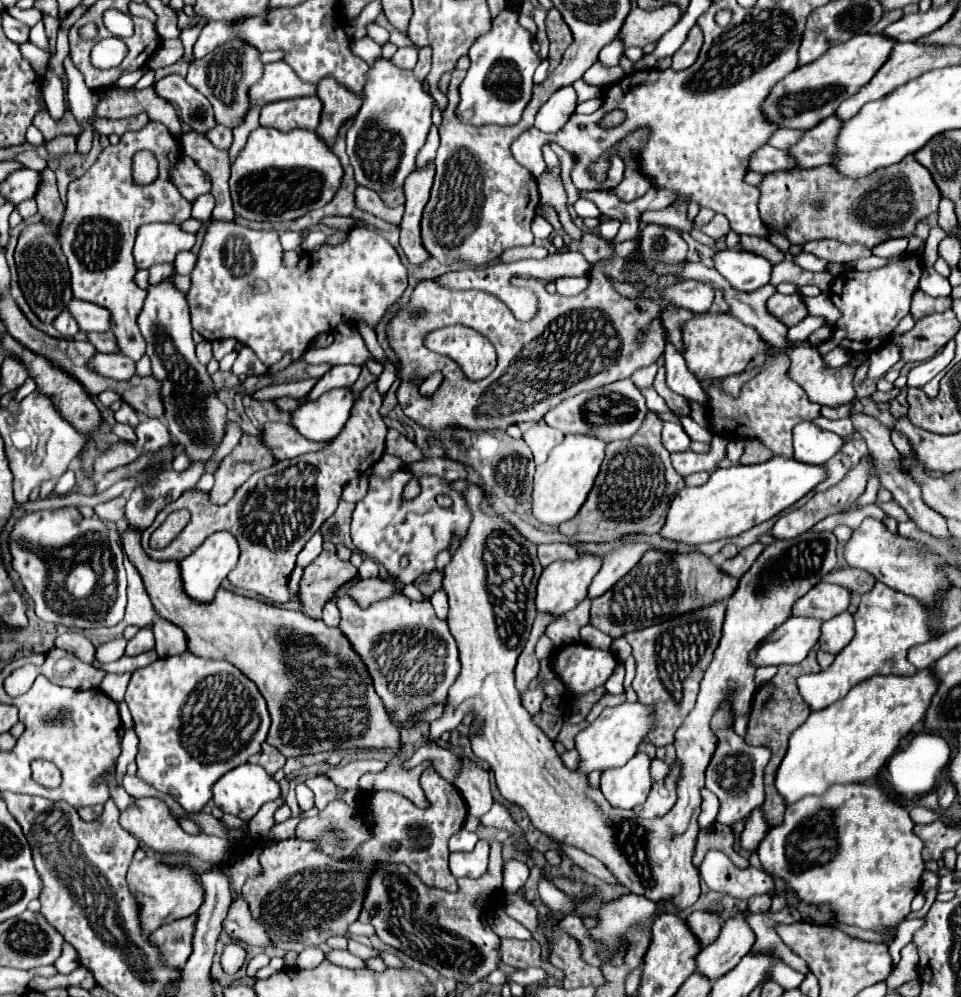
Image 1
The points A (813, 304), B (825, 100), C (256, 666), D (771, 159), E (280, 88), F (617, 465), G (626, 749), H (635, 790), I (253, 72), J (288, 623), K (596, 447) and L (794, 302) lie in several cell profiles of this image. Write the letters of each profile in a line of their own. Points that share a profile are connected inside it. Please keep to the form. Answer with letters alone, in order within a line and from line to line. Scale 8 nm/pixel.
A
B
C J
D
E
F
G
H
I
K
L

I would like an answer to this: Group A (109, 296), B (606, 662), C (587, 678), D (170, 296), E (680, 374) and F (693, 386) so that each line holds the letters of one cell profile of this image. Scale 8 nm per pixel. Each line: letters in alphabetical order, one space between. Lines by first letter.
A
B C
D
E F

